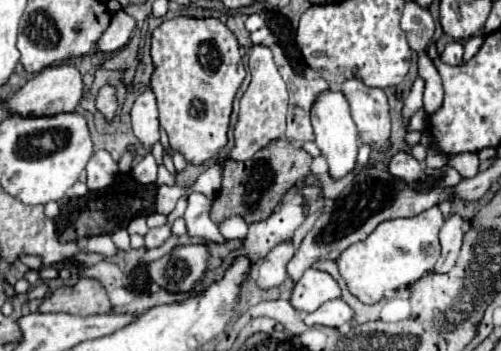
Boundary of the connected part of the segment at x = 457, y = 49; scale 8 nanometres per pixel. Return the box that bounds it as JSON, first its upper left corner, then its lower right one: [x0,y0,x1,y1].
[441,42,463,66]

